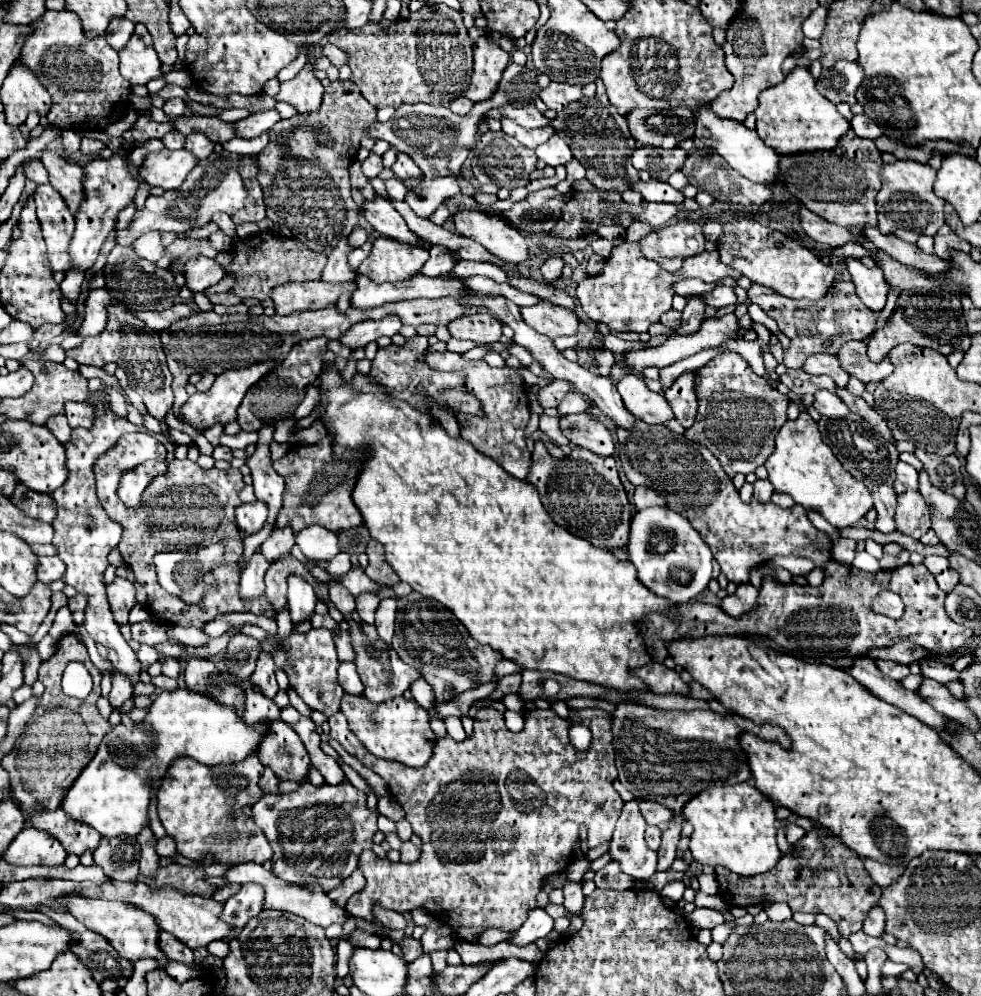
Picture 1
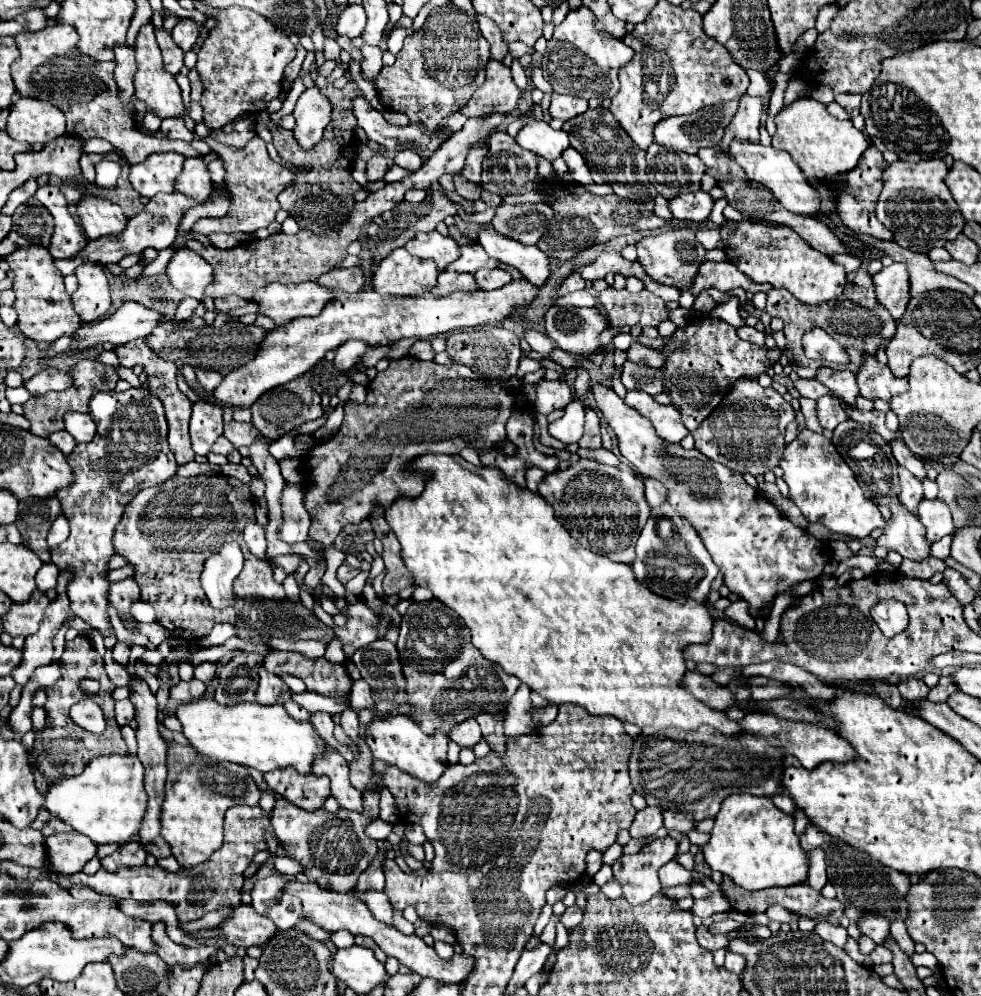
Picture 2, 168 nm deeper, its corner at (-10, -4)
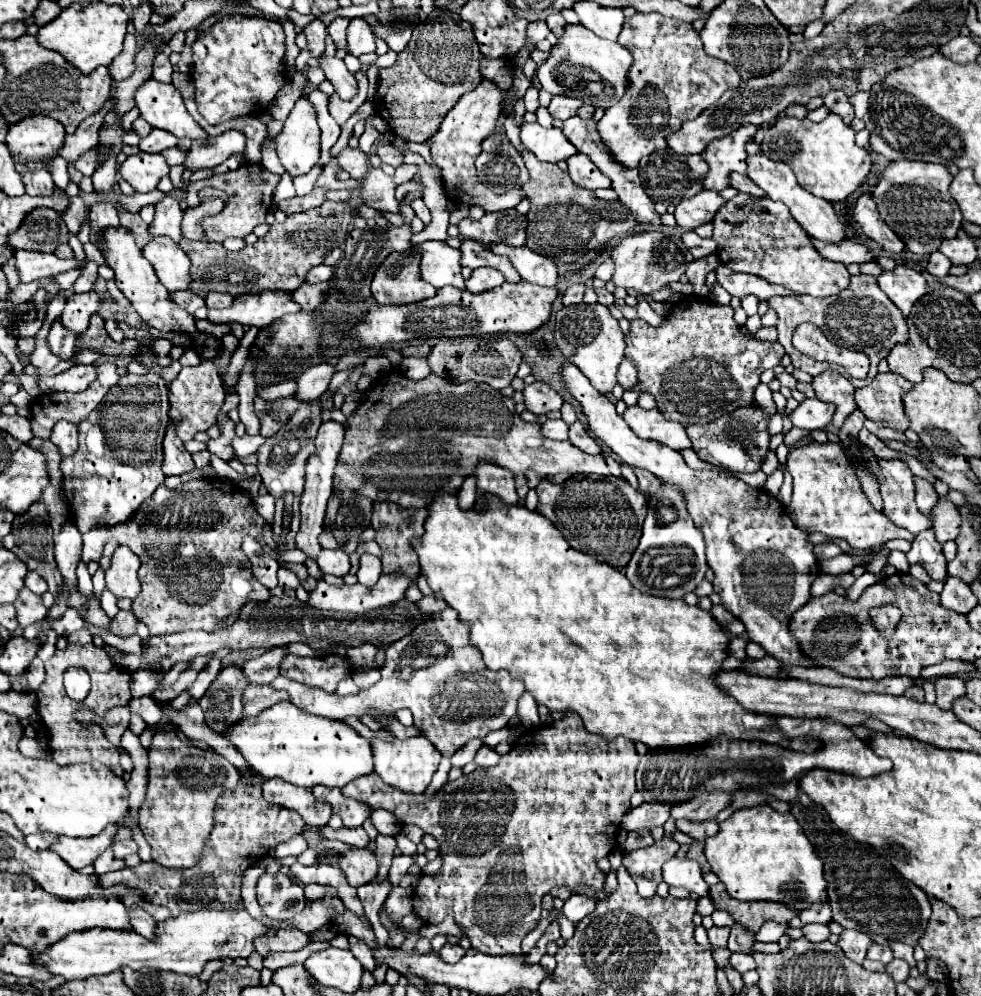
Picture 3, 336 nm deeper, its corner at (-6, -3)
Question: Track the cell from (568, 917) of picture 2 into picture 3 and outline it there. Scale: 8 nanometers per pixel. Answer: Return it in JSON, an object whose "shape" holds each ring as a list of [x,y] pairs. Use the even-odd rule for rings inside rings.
{"shape":[[[572,895],[566,899],[564,907],[562,907],[562,913],[572,921],[572,923],[578,923],[582,921],[586,915],[590,915],[596,907],[598,899],[596,897],[588,897],[588,895]]]}

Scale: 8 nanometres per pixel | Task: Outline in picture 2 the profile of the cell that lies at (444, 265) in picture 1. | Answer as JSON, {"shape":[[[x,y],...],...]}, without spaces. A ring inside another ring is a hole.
{"shape":[[[466,244],[466,246],[460,246],[460,258],[452,264],[448,264],[446,270],[452,270],[452,272],[470,272],[474,274],[476,270],[480,268],[498,268],[498,260],[490,258],[484,248],[480,248],[478,244]]]}

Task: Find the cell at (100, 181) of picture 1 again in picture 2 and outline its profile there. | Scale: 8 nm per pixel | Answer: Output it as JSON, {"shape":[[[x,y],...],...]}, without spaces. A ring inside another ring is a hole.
{"shape":[[[84,262],[76,268],[78,290],[72,294],[76,312],[84,322],[94,322],[110,308],[110,288],[104,272],[104,264]]]}

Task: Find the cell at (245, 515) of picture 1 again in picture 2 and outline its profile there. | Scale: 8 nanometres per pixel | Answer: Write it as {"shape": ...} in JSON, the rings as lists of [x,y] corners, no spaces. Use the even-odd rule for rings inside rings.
{"shape":[[[256,520],[254,522],[248,522],[246,528],[244,528],[244,540],[248,544],[248,550],[260,558],[260,560],[266,560],[266,530],[262,524],[258,524]]]}

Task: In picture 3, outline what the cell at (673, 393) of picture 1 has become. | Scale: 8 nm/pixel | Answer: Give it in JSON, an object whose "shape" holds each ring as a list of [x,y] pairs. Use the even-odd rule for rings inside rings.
{"shape":[[[688,295],[684,297],[684,301],[672,307],[672,311],[658,327],[652,327],[642,319],[630,321],[624,357],[636,365],[642,393],[650,393],[656,399],[658,411],[666,419],[678,421],[682,425],[710,423],[724,413],[736,411],[738,407],[754,405],[754,389],[760,383],[762,371],[774,369],[784,357],[784,349],[778,341],[756,341],[744,335],[732,315],[732,307],[724,307],[712,303],[710,299],[700,299],[696,295]]]}

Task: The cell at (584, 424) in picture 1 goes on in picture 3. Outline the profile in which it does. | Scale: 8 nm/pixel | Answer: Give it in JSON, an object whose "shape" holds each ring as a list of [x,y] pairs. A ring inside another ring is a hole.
{"shape":[[[576,421],[572,427],[570,427],[570,443],[578,449],[582,449],[584,453],[588,455],[600,455],[602,453],[602,447],[598,445],[596,439],[592,439],[588,435],[588,431],[584,429],[584,425],[580,421]]]}

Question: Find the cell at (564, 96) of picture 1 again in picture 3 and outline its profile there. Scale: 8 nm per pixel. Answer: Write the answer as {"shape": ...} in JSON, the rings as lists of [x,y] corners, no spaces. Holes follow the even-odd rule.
{"shape":[[[556,95],[548,107],[550,115],[554,119],[568,119],[568,117],[574,117],[576,111],[582,107],[580,99],[572,99],[572,97],[566,97],[566,95]]]}

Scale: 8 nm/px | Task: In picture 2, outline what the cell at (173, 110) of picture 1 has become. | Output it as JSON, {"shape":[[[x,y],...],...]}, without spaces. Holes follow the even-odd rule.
{"shape":[[[180,116],[164,118],[160,130],[162,130],[168,138],[172,138],[172,140],[186,140],[186,142],[192,140],[192,132],[186,128],[186,124],[184,124],[184,120],[182,120]]]}

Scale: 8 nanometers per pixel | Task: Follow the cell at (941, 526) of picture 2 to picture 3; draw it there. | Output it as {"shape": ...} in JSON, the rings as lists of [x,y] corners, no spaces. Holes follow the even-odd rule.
{"shape":[[[942,499],[936,505],[936,511],[932,511],[932,529],[940,543],[956,539],[960,535],[960,523],[962,519],[958,507],[948,499]]]}

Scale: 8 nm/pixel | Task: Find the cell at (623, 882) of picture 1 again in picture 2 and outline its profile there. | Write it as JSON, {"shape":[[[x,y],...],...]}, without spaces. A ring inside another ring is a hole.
{"shape":[[[670,836],[658,838],[646,844],[640,852],[628,856],[620,856],[614,864],[614,878],[620,882],[624,898],[630,904],[642,904],[660,892],[658,868],[670,862],[676,854],[678,842]]]}

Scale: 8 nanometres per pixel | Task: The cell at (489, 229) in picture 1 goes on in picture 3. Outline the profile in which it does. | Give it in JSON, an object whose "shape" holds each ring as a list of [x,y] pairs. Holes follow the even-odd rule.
{"shape":[[[492,243],[490,251],[496,255],[506,255],[520,273],[520,277],[528,283],[554,287],[558,281],[558,267],[554,259],[538,255],[528,247],[508,247],[504,243]]]}

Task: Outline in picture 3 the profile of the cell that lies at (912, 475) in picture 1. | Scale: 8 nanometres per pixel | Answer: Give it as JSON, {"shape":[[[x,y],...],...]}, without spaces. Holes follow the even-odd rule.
{"shape":[[[882,459],[878,461],[878,483],[884,501],[884,515],[898,527],[908,529],[910,533],[918,535],[924,529],[932,527],[932,521],[924,517],[914,501],[916,485],[910,467],[900,459]]]}

